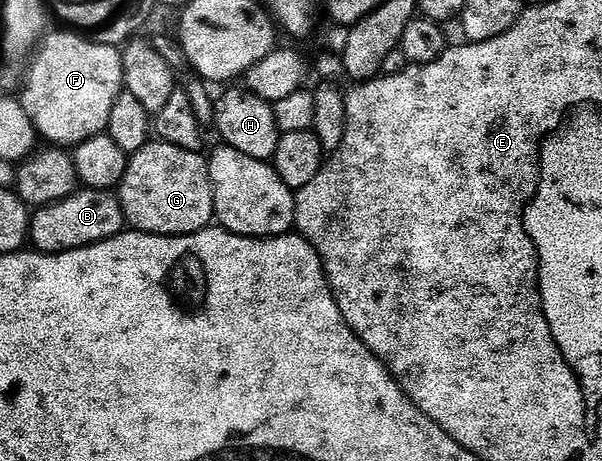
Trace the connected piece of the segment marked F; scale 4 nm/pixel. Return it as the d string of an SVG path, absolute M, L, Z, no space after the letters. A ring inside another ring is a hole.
M71 29L44 34L29 66L25 71L27 84L23 87L21 102L25 113L29 113L29 121L33 121L36 132L43 135L51 145L78 145L89 141L89 137L104 134L109 125L109 113L113 113L113 105L117 105L117 97L122 95L124 56L120 48L110 47L107 43L94 43L86 39L86 34L76 33Z

